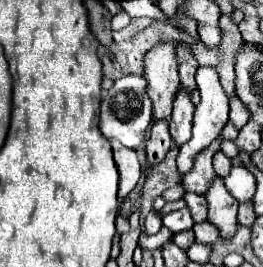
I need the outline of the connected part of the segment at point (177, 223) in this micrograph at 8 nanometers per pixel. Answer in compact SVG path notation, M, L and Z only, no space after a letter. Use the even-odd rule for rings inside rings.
M181 208L181 210L175 210L175 212L169 212L163 216L163 224L171 230L171 232L183 232L183 230L189 230L193 228L193 218L189 214L189 208Z

